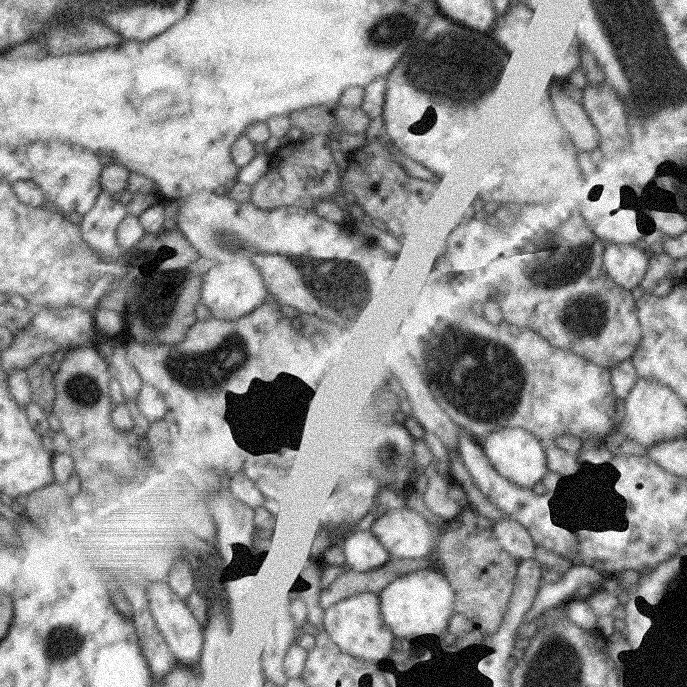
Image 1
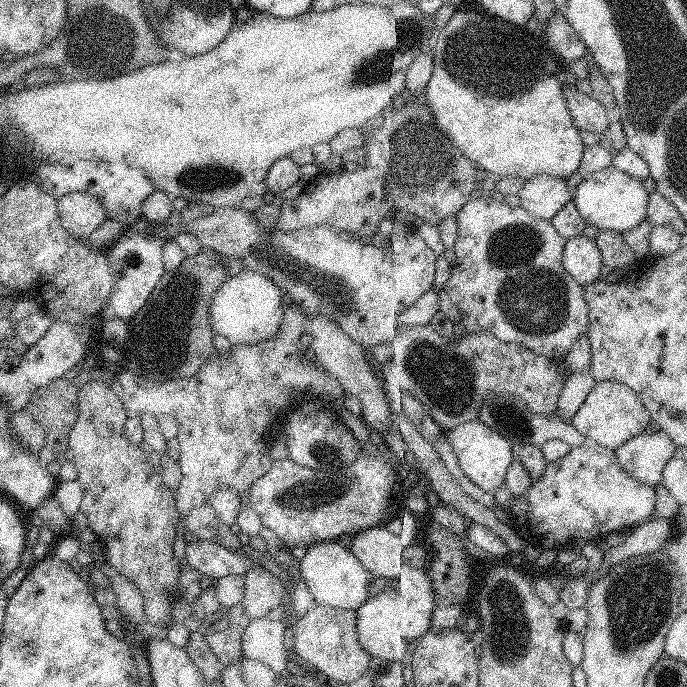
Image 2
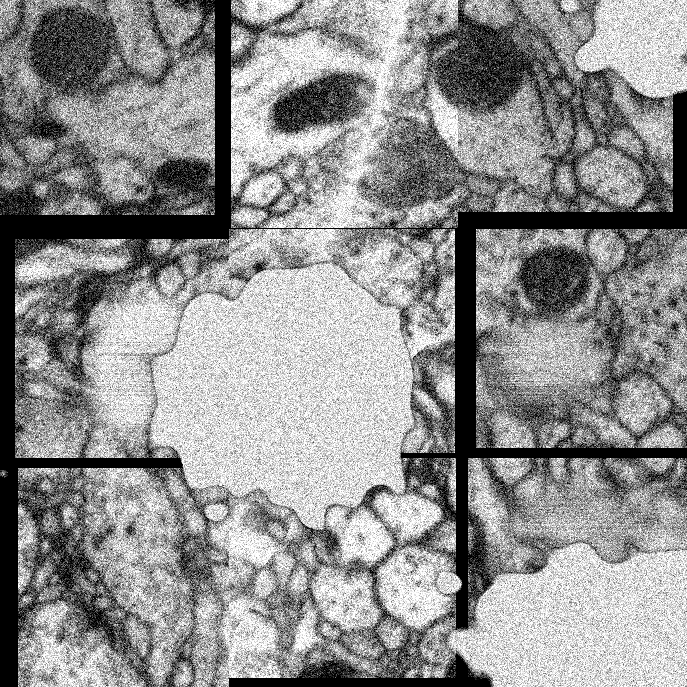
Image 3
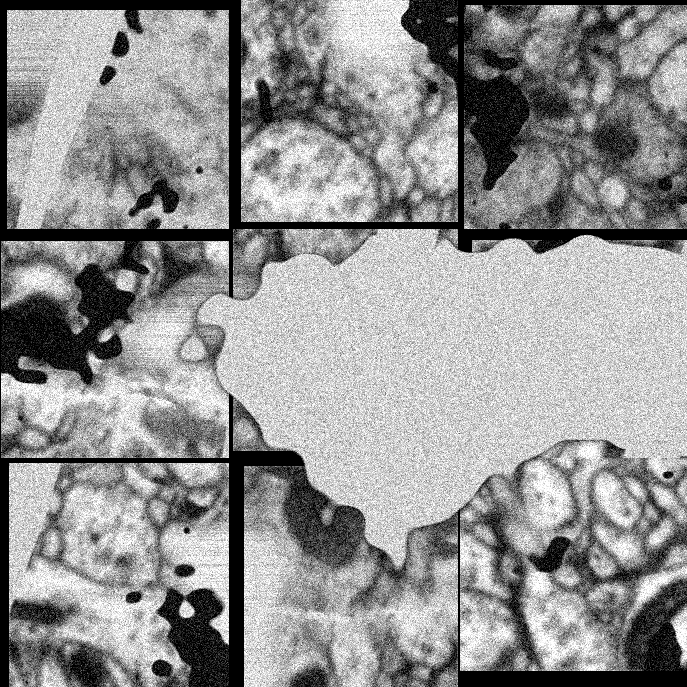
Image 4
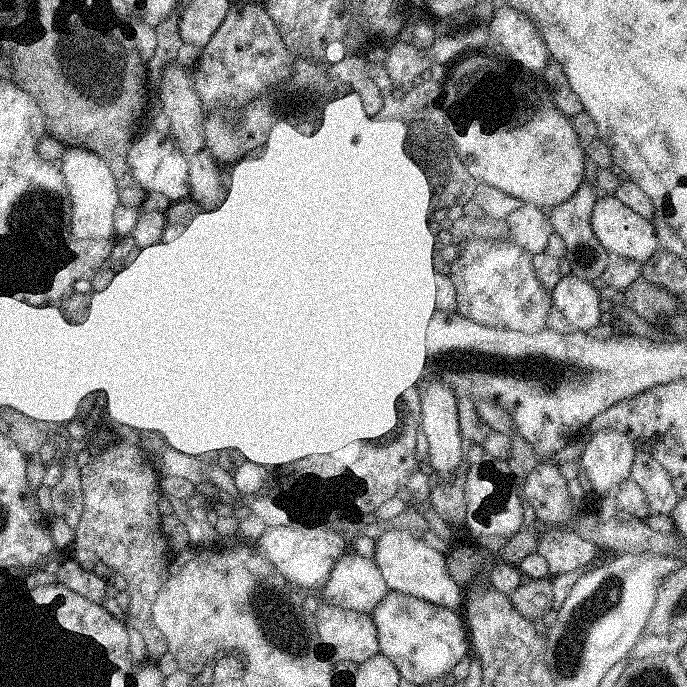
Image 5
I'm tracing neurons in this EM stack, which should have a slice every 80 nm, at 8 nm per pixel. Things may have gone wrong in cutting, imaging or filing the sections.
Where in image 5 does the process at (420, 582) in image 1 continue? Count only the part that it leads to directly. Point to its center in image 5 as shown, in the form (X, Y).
(425, 641)

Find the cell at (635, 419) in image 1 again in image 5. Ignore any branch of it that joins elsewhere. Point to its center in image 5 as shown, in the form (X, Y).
(607, 458)

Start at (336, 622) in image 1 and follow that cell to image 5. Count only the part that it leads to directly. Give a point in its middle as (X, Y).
(346, 635)

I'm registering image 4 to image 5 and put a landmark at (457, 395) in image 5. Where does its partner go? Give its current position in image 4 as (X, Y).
(67, 646)

